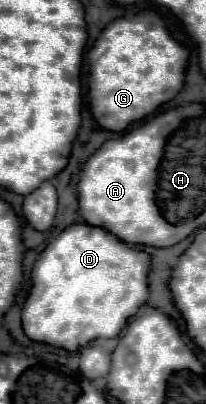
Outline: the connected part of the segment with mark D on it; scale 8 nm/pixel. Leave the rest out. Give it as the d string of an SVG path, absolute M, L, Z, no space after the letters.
M72 224L50 238L32 270L32 292L22 310L28 338L66 350L78 350L94 338L116 338L128 318L148 300L150 254L138 250L102 226Z

